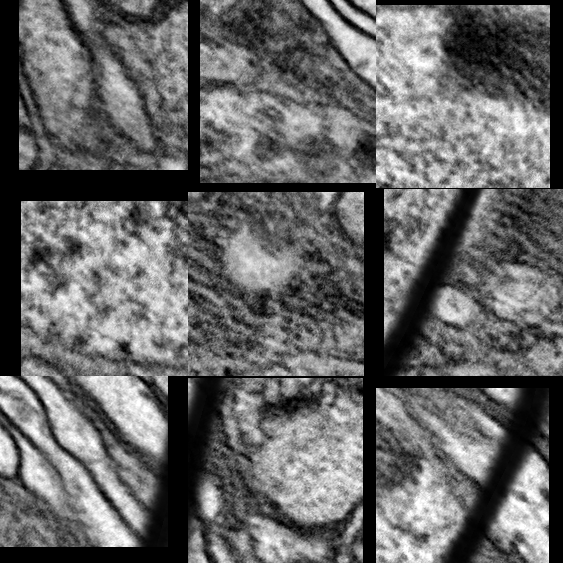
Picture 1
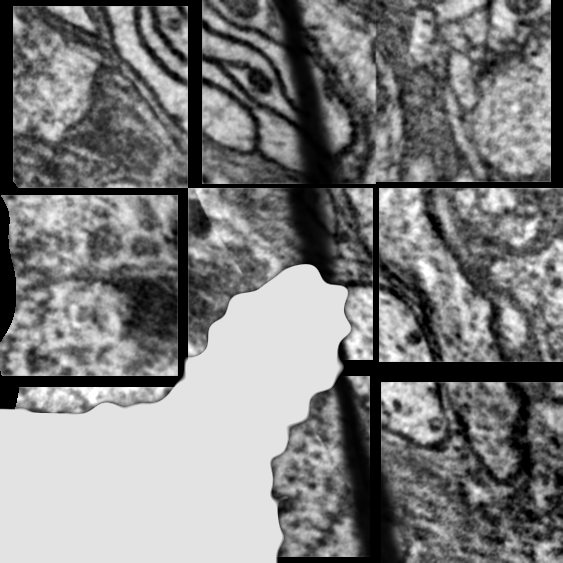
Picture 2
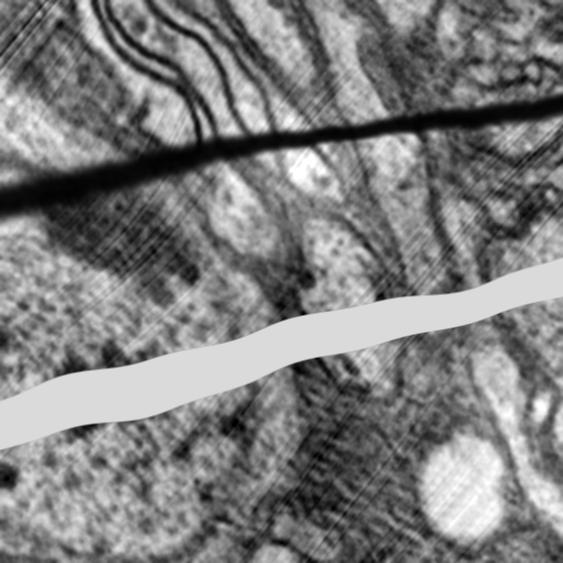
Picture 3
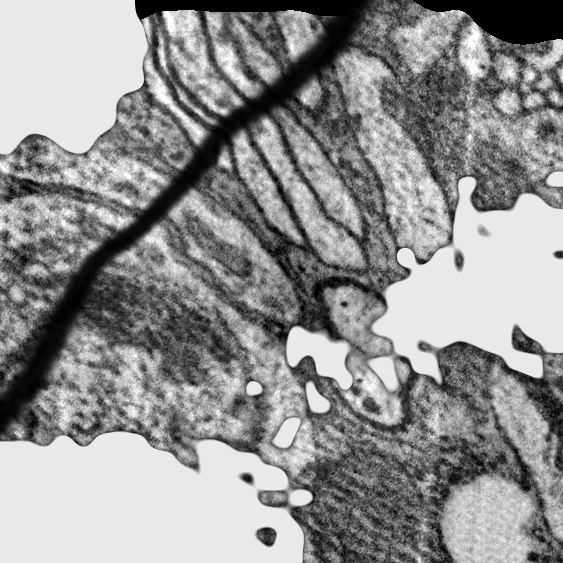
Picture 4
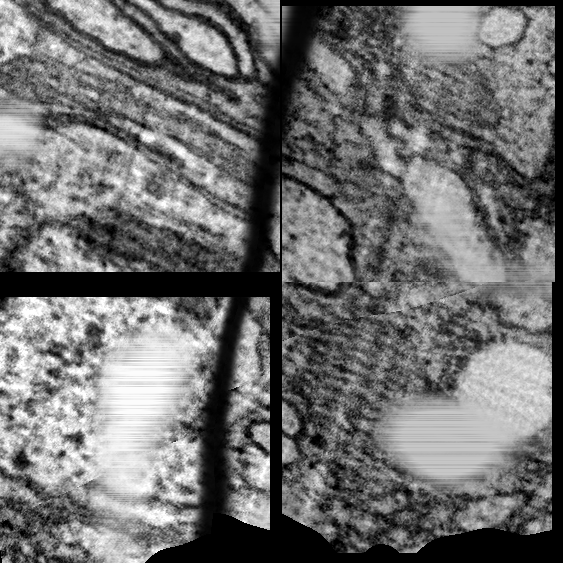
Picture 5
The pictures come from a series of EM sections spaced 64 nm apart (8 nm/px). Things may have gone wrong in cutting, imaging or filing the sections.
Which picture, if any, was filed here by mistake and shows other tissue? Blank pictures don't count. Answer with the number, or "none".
none

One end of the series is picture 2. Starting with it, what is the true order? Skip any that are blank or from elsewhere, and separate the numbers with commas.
2, 1, 3, 4, 5

